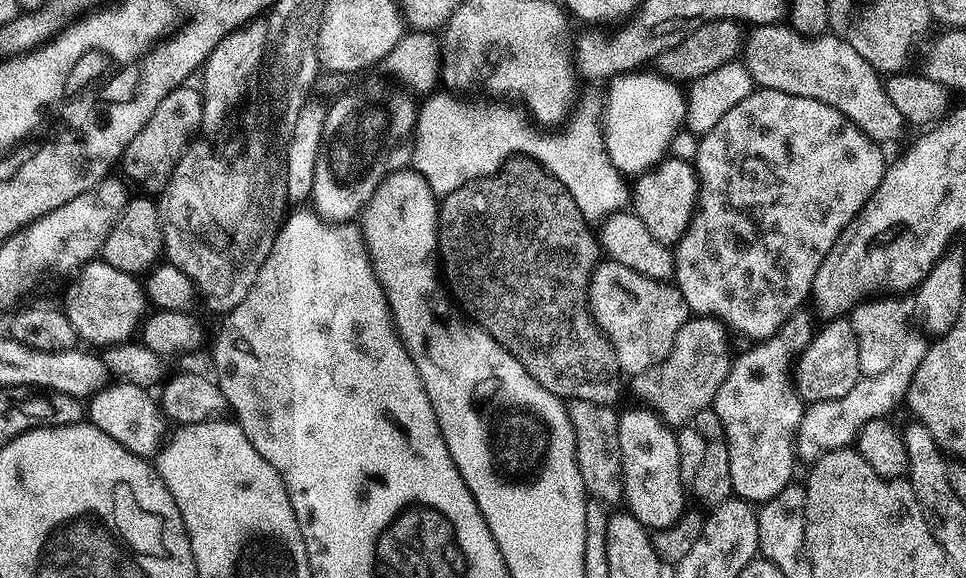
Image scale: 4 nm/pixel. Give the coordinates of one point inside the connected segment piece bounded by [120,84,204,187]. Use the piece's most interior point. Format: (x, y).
(156, 148)

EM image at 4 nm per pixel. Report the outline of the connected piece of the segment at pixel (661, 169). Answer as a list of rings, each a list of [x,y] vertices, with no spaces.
[[[665,158],[659,164],[649,167],[630,188],[630,204],[635,215],[658,242],[674,246],[684,235],[692,220],[698,199],[696,169],[684,160]]]

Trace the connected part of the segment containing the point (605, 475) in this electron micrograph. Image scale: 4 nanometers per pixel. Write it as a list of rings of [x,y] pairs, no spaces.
[[[570,400],[566,404],[568,418],[576,435],[576,461],[582,474],[584,489],[593,501],[609,506],[624,495],[624,481],[620,475],[620,447],[618,446],[618,422],[615,407],[595,404],[585,400]]]

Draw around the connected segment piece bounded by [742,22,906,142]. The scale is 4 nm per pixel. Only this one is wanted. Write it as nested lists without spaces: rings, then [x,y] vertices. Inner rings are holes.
[[[777,22],[775,24],[762,24],[751,29],[747,33],[746,43],[742,48],[742,63],[747,68],[753,85],[770,90],[778,90],[782,94],[794,94],[798,98],[814,98],[818,102],[826,102],[826,106],[834,106],[846,118],[854,122],[866,133],[871,140],[885,142],[892,140],[900,132],[900,127],[905,127],[906,121],[902,114],[898,114],[894,102],[884,89],[884,80],[881,73],[877,72],[854,46],[850,46],[845,40],[835,34],[821,34],[818,36],[801,36],[795,32],[787,23]]]

